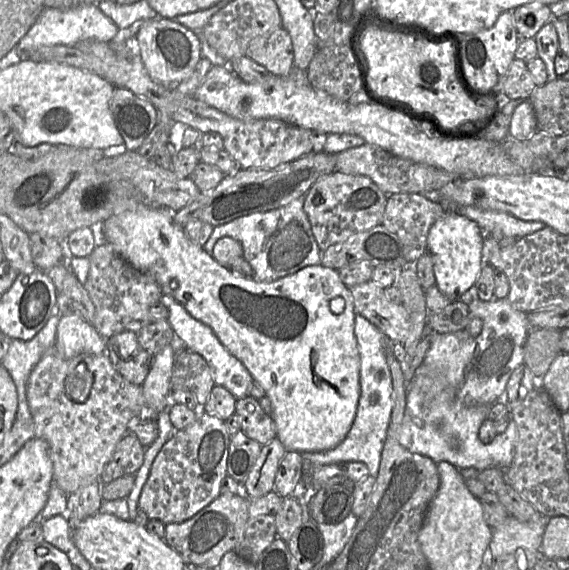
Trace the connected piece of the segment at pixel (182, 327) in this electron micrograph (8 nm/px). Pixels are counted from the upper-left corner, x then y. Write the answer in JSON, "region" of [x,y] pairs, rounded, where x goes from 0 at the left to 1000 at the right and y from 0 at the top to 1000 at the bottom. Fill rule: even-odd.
{"region":[[[286,518],[281,532],[295,544],[293,565],[304,579],[302,604],[308,619],[329,612],[353,623],[373,649],[374,665],[381,677],[397,681],[417,702],[439,693],[445,661],[413,625],[409,625],[385,598],[374,579],[359,567],[339,558],[325,540],[299,519]]]}

